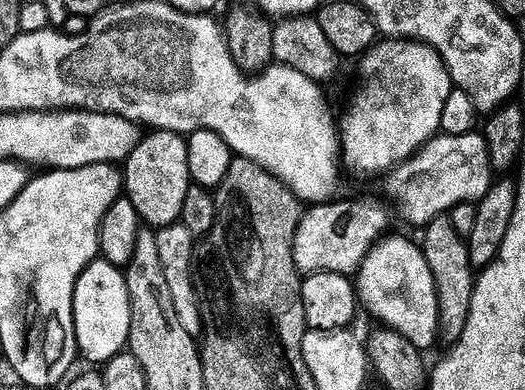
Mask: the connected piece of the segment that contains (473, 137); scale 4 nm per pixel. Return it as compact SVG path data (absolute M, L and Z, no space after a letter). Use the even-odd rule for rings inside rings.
M478 130L470 131L464 135L445 135L440 133L434 139L430 139L406 163L400 163L394 171L386 176L386 179L387 191L391 194L392 201L403 210L404 217L409 222L416 223L419 229L426 228L428 223L446 216L457 205L462 203L478 204L479 200L485 197L485 193L489 193L493 182L493 172L489 149L487 148L487 139Z

